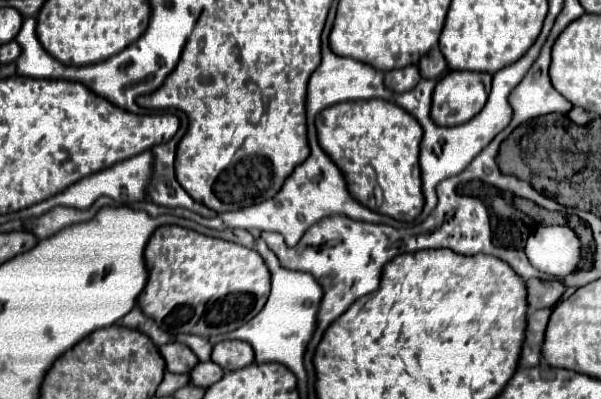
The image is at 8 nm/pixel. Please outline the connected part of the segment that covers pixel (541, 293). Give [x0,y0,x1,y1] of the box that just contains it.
[528,280,566,310]

